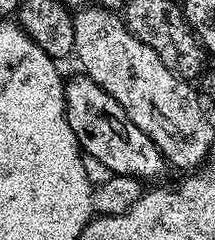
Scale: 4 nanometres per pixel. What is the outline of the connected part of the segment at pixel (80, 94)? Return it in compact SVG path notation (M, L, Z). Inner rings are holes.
M78 76L64 83L65 115L67 124L71 124L71 132L75 132L75 140L81 145L88 157L99 160L110 175L122 174L132 178L148 180L157 178L167 170L165 157L155 148L155 144L123 112L123 108L95 80Z

